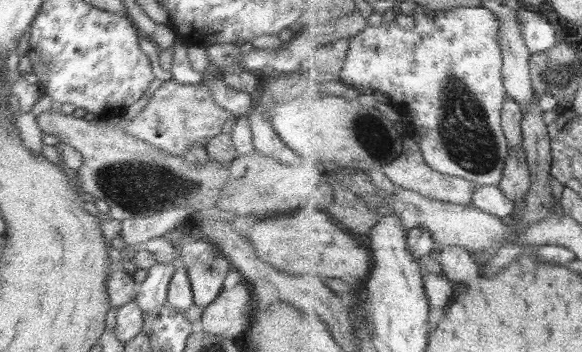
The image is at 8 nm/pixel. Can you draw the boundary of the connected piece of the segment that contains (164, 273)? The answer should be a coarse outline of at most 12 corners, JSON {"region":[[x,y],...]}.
{"region":[[155,263],[137,285],[141,316],[155,314],[166,300],[173,272],[182,264]]}

